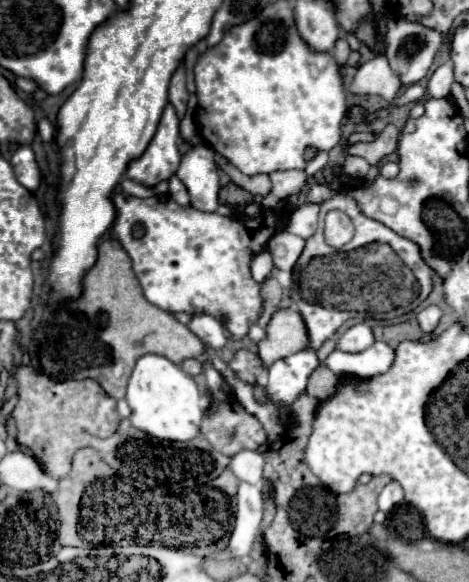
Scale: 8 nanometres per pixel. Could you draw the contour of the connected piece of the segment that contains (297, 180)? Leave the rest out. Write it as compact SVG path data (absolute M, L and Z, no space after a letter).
M286 170L286 172L272 172L270 174L273 189L263 198L262 209L275 209L279 202L288 196L298 196L306 184L304 170Z

